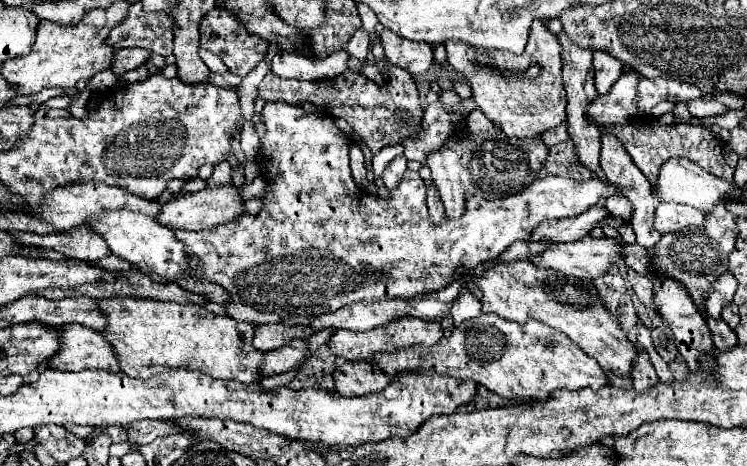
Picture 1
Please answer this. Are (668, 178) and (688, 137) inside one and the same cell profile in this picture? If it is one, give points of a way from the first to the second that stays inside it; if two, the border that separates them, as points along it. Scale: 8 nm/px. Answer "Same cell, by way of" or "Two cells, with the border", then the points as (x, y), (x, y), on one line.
Two cells, with the border (654, 189), (662, 164), (665, 164), (672, 158), (689, 159), (689, 161), (697, 163), (699, 167), (714, 175)

